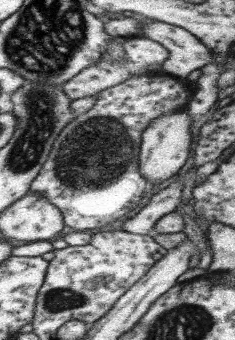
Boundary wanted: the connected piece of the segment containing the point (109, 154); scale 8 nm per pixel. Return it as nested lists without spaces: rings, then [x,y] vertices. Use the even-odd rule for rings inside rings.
[[[160,72],[140,76],[130,75],[121,83],[97,92],[93,95],[94,104],[62,127],[38,174],[32,179],[28,193],[46,197],[47,202],[62,213],[63,224],[75,231],[102,228],[110,222],[124,218],[133,208],[139,206],[141,194],[148,187],[145,178],[138,172],[141,132],[151,120],[185,107],[195,87],[194,82],[188,82],[185,78],[175,79]]]

